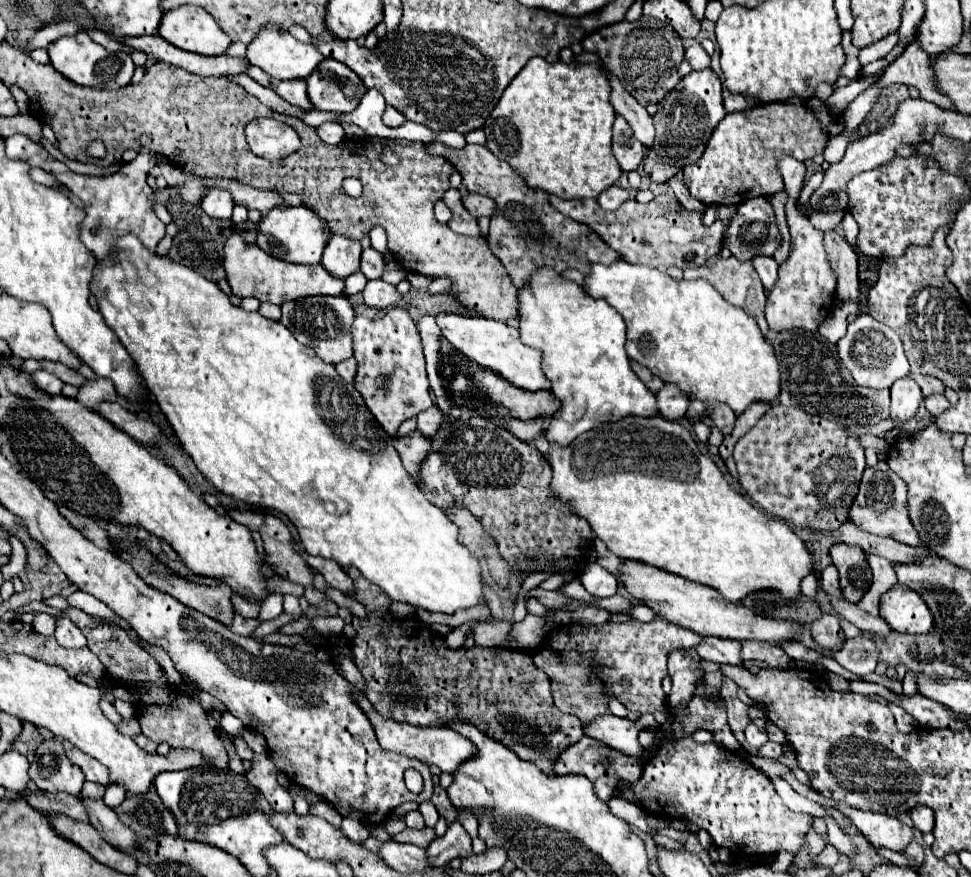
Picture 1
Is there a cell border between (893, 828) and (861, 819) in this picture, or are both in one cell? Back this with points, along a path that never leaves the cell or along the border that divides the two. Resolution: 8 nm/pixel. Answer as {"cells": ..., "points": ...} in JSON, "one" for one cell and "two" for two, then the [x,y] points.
{"cells":"one","points":[[879,820]]}

